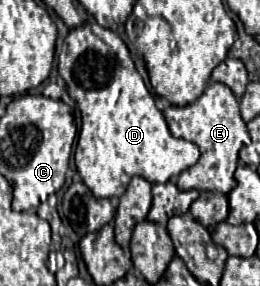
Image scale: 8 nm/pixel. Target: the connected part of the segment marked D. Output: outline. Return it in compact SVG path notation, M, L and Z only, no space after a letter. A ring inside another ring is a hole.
M93 19L77 29L71 29L59 55L59 75L65 79L69 97L75 99L81 111L82 123L75 147L75 165L83 183L93 191L93 195L105 199L121 197L131 177L135 175L147 179L149 183L167 183L177 179L181 171L197 163L197 145L171 135L163 113L155 107L153 95L145 87L141 75L133 65L133 59L129 57L127 45L119 39L117 33L97 25Z

